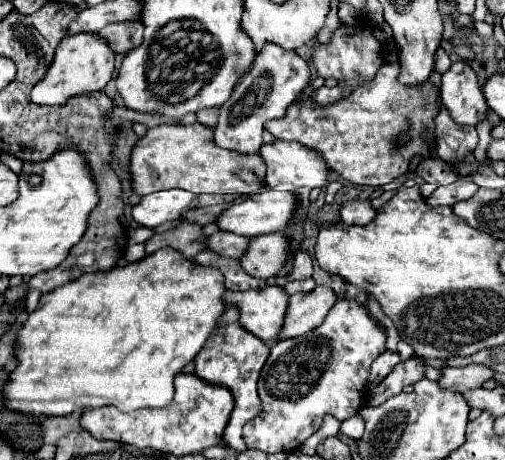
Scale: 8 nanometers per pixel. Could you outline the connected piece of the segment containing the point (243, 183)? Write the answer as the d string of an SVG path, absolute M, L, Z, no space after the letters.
M157 125L135 145L131 153L133 189L137 195L149 195L163 189L185 189L195 195L255 195L265 187L265 163L261 155L239 155L215 145L213 127L193 125Z

